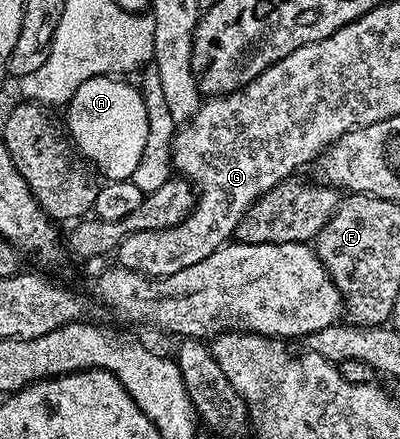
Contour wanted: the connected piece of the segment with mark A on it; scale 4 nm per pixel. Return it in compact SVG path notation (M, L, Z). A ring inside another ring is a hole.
M116 76L91 78L86 80L86 84L82 84L82 88L78 88L78 92L74 92L74 96L66 103L67 110L66 126L73 135L92 134L95 130L100 130L100 170L105 174L103 177L114 182L131 179L134 168L138 168L138 160L142 160L148 131L146 104L139 89L133 83L131 86L128 80L121 80Z

